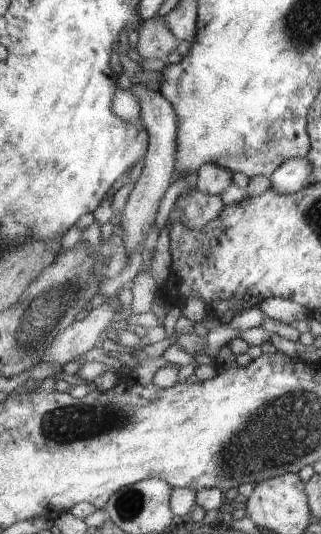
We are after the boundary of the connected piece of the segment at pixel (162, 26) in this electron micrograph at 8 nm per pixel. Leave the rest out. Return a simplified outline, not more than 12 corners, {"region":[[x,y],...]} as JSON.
{"region":[[166,16],[145,19],[136,52],[145,60],[177,51]]}

